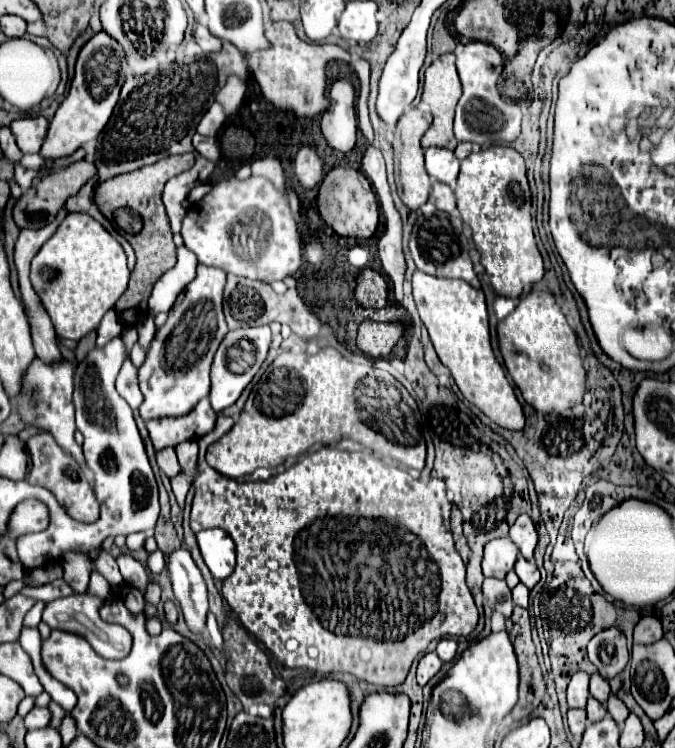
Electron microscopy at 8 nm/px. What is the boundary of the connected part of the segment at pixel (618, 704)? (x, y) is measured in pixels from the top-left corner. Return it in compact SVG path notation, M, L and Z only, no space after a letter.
M612 694L612 696L608 698L608 702L606 702L606 708L608 708L608 714L614 718L614 722L622 728L622 726L624 726L624 720L626 720L628 714L630 714L628 708L626 708L626 704Z

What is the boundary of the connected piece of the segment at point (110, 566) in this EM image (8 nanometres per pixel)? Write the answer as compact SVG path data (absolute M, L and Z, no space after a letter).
M100 548L98 552L100 552L100 554L98 554L98 560L94 562L96 570L110 582L112 590L118 590L118 588L124 584L124 580L122 580L120 572L118 572L118 564L116 564L116 560L114 560L112 556L108 556L108 552L102 550L102 548Z

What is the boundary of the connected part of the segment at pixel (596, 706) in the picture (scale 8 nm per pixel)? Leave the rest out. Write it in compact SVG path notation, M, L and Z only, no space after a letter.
M588 698L588 706L586 706L586 712L588 712L588 722L598 722L606 716L606 708L602 702L598 702L596 698Z

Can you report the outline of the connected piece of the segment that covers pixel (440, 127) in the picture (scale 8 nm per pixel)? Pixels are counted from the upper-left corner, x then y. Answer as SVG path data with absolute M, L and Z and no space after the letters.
M442 54L438 60L434 60L426 72L424 72L424 92L422 92L422 100L430 106L434 122L432 126L426 130L424 138L422 138L422 146L440 146L440 148L456 148L456 138L452 134L452 120L454 120L454 108L456 102L462 94L462 86L460 86L460 78L456 72L456 58L454 54Z

